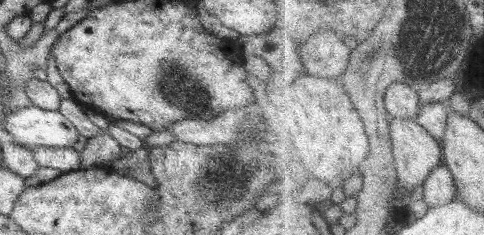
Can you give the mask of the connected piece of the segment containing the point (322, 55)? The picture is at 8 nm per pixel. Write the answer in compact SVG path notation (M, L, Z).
M329 28L313 34L307 44L304 39L303 61L313 76L339 78L347 72L353 54L353 48L347 46L347 42Z

